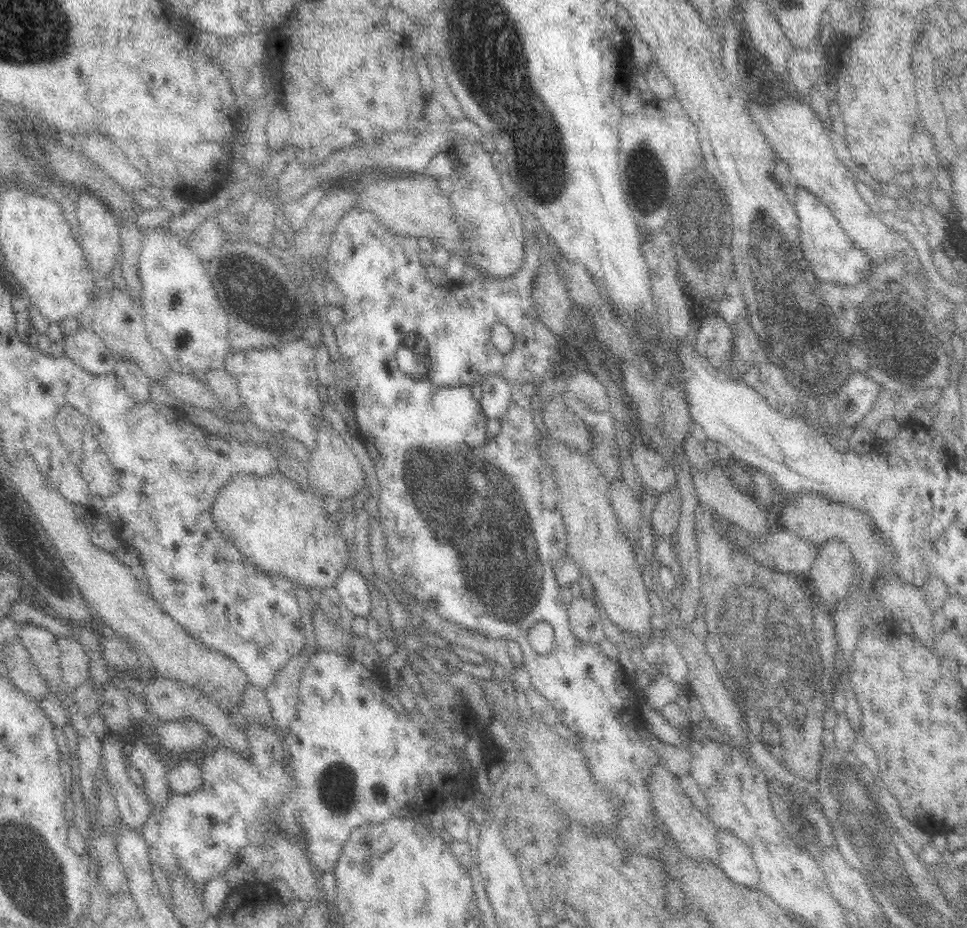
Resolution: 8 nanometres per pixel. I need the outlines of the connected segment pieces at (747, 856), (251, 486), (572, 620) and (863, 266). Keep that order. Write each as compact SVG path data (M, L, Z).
M717 828L718 854L716 863L732 882L746 888L758 887L758 872L752 860L752 851L745 842L737 838L737 832L726 828Z
M280 472L270 474L268 478L254 478L254 476L240 476L234 478L220 490L212 516L216 518L216 526L220 532L226 532L228 538L236 542L236 546L250 559L250 563L266 573L284 575L292 581L294 588L299 585L311 589L322 590L328 595L334 590L339 575L350 563L349 544L342 536L340 529L340 514L324 516L324 501L316 493L306 492L304 488L298 490L292 480L282 476Z
M584 597L568 598L567 616L572 634L582 643L590 643L599 646L602 641L608 640L604 629L606 627L606 619L593 602Z
M797 186L794 193L796 211L798 218L799 246L808 262L809 269L814 273L819 282L833 282L842 285L856 284L862 278L870 274L870 262L868 256L856 250L854 243L848 239L848 235L834 216L828 212L828 208L814 198L812 192L804 190L804 187Z

